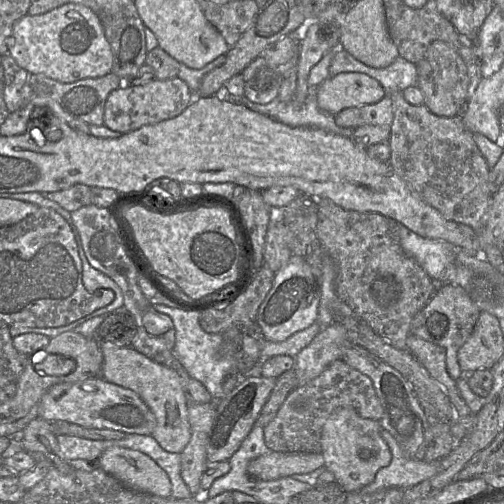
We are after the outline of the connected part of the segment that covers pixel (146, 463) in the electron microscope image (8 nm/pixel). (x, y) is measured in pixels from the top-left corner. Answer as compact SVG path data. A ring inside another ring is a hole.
M111 447L99 457L99 467L132 490L165 498L171 496L169 476L143 452Z

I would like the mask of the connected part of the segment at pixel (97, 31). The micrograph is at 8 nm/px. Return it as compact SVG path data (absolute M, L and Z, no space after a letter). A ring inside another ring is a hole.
M67 3L40 15L26 14L11 30L8 54L29 74L43 74L61 83L110 73L113 55L98 16L81 4Z

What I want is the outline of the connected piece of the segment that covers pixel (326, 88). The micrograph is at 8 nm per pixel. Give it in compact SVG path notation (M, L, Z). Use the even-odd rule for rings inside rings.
M359 72L329 77L316 93L318 106L332 115L344 109L375 104L387 94L376 79Z

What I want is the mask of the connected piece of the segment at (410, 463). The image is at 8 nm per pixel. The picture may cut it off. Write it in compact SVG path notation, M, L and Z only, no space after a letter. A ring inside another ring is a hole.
M382 429L380 434L391 451L391 462L388 466L378 470L370 484L353 493L372 494L386 488L407 489L437 473L439 460L426 462L409 458L387 430Z

